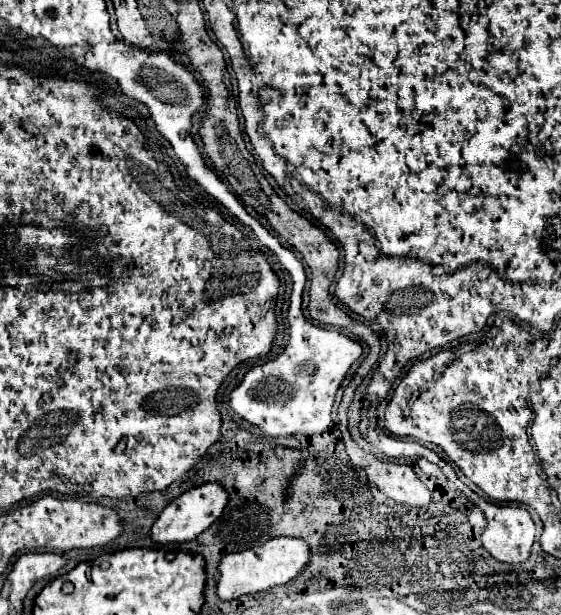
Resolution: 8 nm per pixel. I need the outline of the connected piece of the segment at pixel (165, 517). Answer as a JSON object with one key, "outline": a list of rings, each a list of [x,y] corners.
{"outline":[[[206,483],[200,487],[192,487],[164,507],[164,511],[160,513],[160,517],[154,521],[150,529],[150,539],[158,545],[194,541],[200,533],[204,533],[220,517],[226,503],[228,503],[228,495],[218,483]]]}

